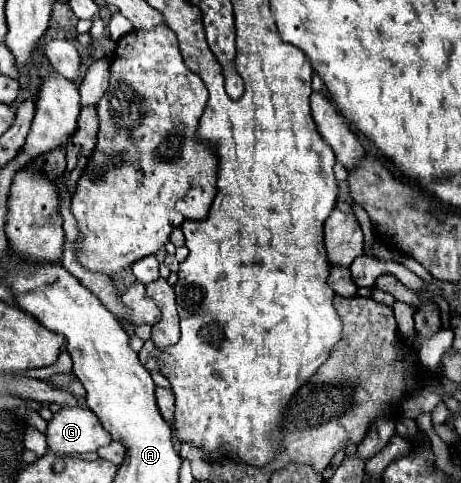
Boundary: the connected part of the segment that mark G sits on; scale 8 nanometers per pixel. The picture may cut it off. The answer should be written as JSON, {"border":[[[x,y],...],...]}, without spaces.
{"border":[[[86,406],[62,408],[52,416],[46,428],[48,450],[54,454],[84,454],[108,446],[112,438]]]}

